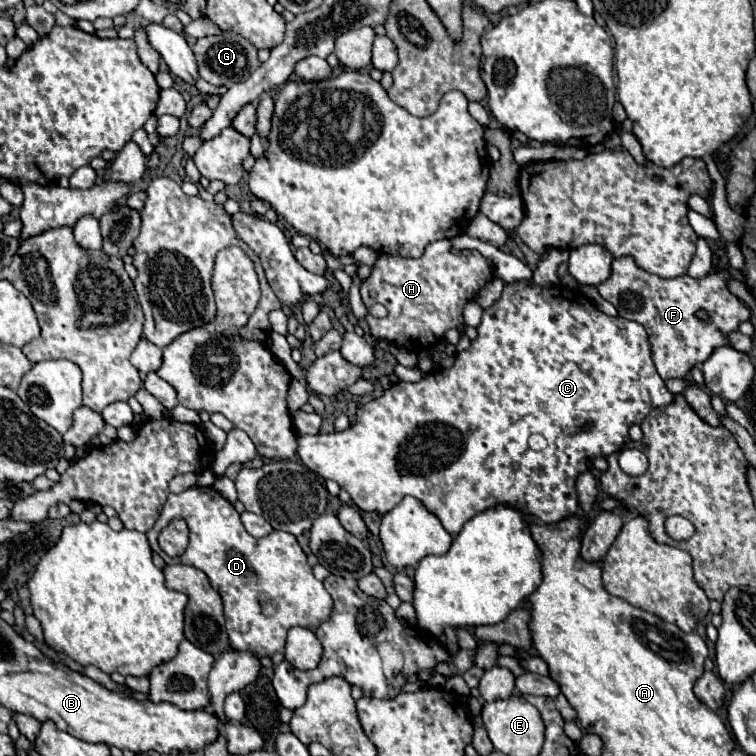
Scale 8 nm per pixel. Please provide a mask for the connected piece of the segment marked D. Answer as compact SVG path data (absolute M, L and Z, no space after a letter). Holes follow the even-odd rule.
M192 486L180 494L170 494L158 522L146 536L150 548L160 554L166 564L188 564L208 576L212 588L222 596L226 632L234 650L252 650L258 656L272 656L284 650L288 628L302 626L314 630L314 626L328 620L332 612L332 598L324 584L314 578L296 536L282 530L274 530L262 540L250 536L236 508L212 486ZM176 518L188 524L190 542L182 556L170 558L160 550L158 534ZM262 596L274 606L274 614L264 614Z

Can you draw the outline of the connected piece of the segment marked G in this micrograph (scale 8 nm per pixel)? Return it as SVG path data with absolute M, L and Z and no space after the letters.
M220 32L214 36L206 36L196 40L196 44L192 46L198 66L200 66L200 78L204 78L210 84L224 84L224 86L232 86L236 82L242 82L246 78L250 78L258 68L260 68L260 60L258 60L258 48L246 40L240 34L234 32Z

